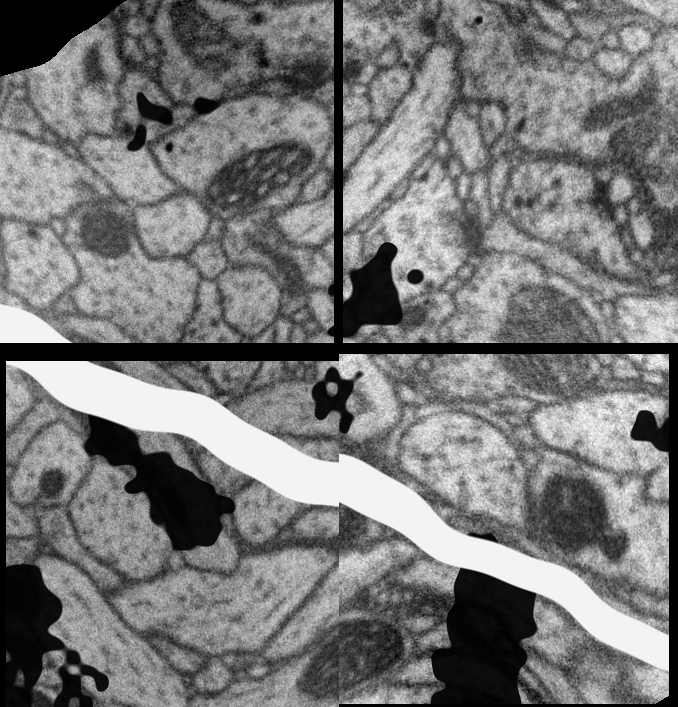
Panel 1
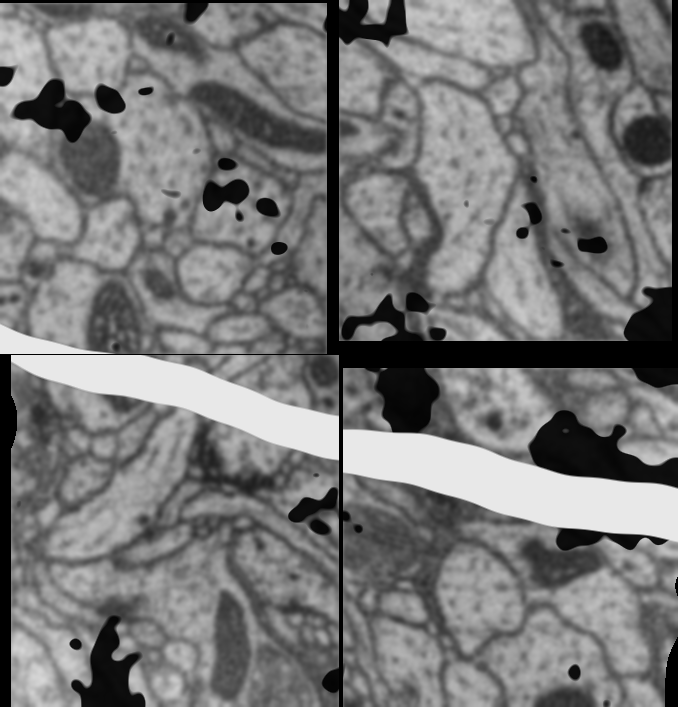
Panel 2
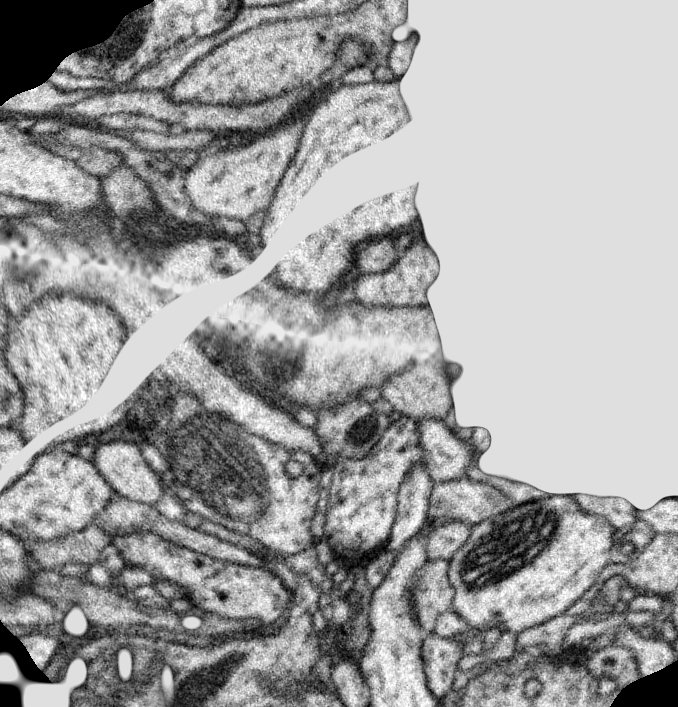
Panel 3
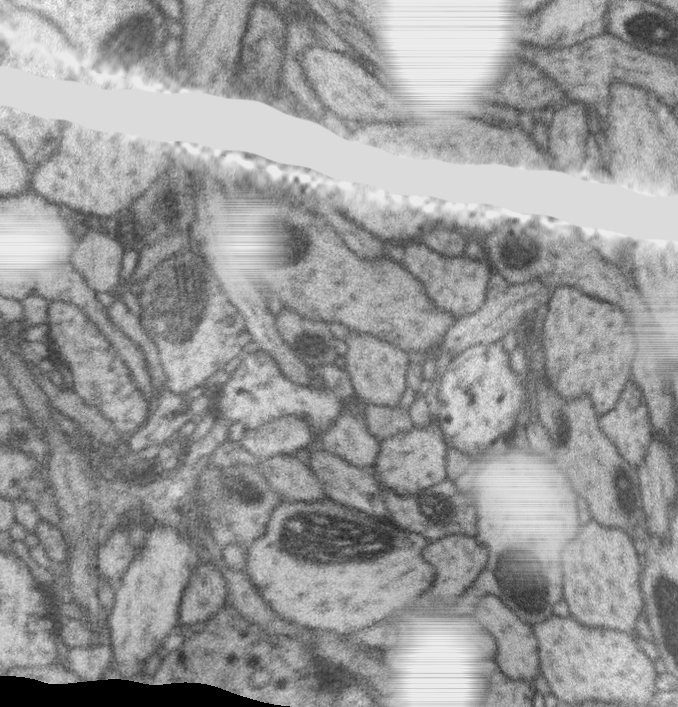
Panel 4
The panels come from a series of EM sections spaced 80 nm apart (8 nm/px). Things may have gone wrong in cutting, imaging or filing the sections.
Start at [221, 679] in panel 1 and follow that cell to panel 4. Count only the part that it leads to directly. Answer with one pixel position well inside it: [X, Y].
[567, 134]

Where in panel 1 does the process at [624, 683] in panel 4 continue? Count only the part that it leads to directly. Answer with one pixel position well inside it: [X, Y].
[16, 176]

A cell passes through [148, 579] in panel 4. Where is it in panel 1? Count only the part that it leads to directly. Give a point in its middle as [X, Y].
[410, 133]

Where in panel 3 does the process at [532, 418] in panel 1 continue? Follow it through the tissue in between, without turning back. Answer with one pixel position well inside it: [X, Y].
[64, 370]

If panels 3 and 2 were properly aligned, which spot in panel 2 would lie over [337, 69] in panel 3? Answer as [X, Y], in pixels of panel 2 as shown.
[528, 152]

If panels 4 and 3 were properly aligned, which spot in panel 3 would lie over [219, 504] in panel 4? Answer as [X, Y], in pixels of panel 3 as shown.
[402, 610]

